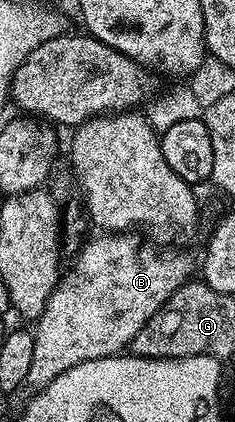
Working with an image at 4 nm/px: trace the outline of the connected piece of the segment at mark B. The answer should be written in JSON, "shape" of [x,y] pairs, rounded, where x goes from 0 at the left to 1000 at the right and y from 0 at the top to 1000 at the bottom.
{"shape":[[[562,547],[413,557],[430,559],[400,569],[366,566],[340,581],[311,637],[298,645],[289,637],[247,661],[243,685],[226,690],[217,706],[200,706],[183,744],[149,761],[149,848],[106,898],[106,910],[140,917],[140,924],[196,919],[238,891],[294,877],[302,867],[528,836],[562,818],[574,791],[609,782],[643,744],[660,744],[660,735],[677,735],[677,725],[694,725],[694,716],[711,716],[711,706],[728,706],[728,697],[762,687],[770,671],[826,652],[821,616],[787,597],[664,597],[643,581],[613,578],[583,562],[596,557]]]}

